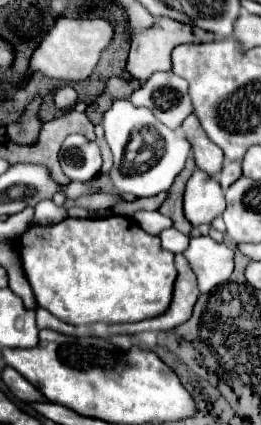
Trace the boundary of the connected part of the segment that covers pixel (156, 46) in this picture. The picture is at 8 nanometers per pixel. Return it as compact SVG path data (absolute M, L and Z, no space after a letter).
M157 18L157 22L151 28L141 30L141 32L131 36L131 50L129 50L129 58L127 58L127 72L131 74L131 78L135 78L139 82L145 82L155 72L171 70L171 50L175 46L179 46L179 44L211 42L213 38L215 36L211 32L205 32L201 28L187 26L187 24L181 24L181 22L171 20L171 18Z

